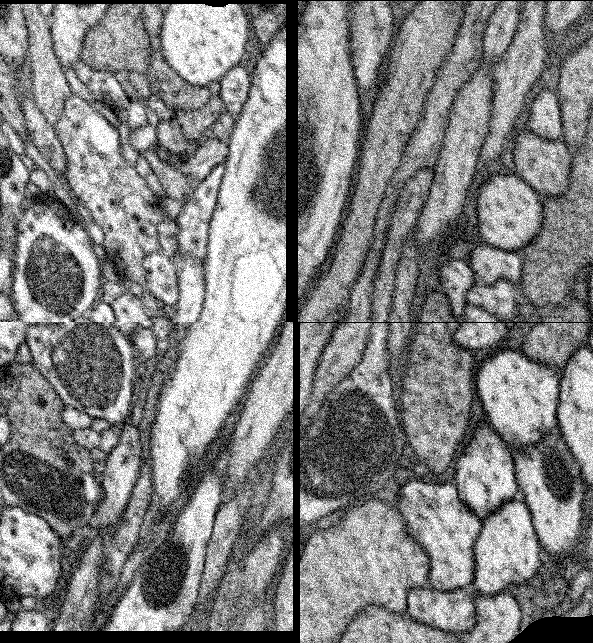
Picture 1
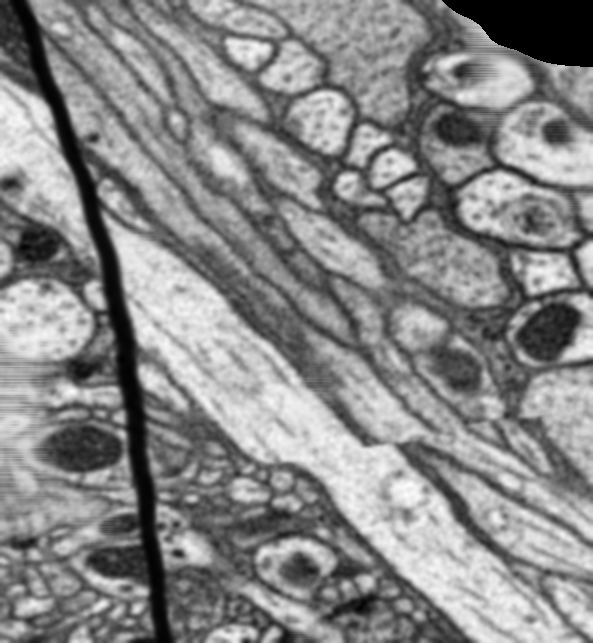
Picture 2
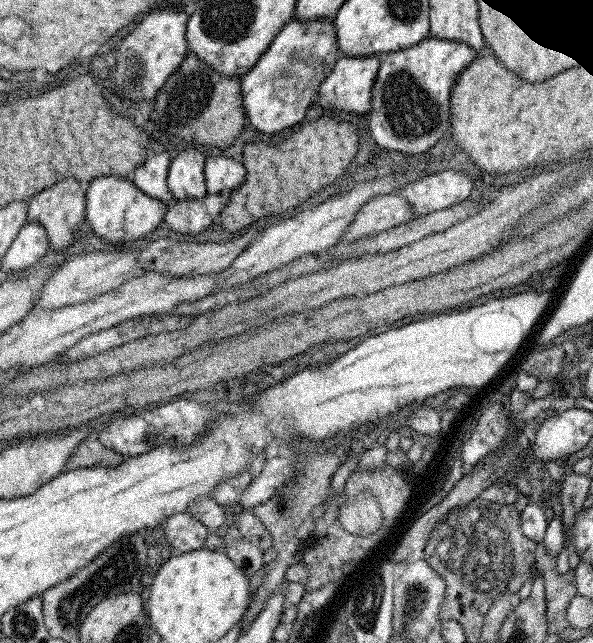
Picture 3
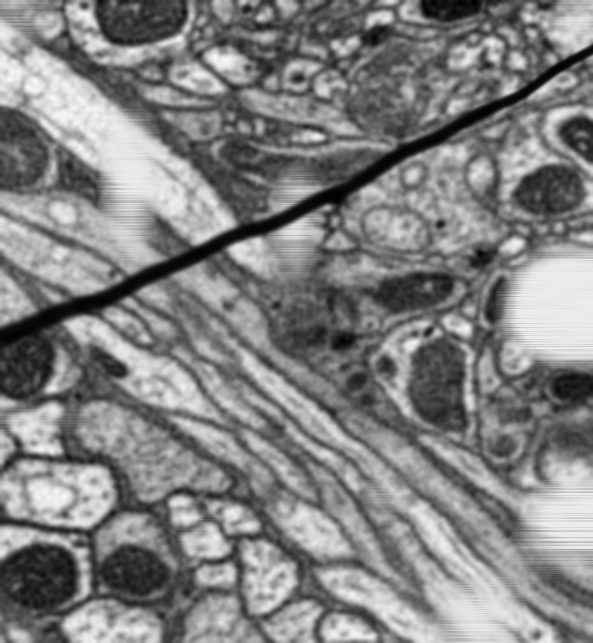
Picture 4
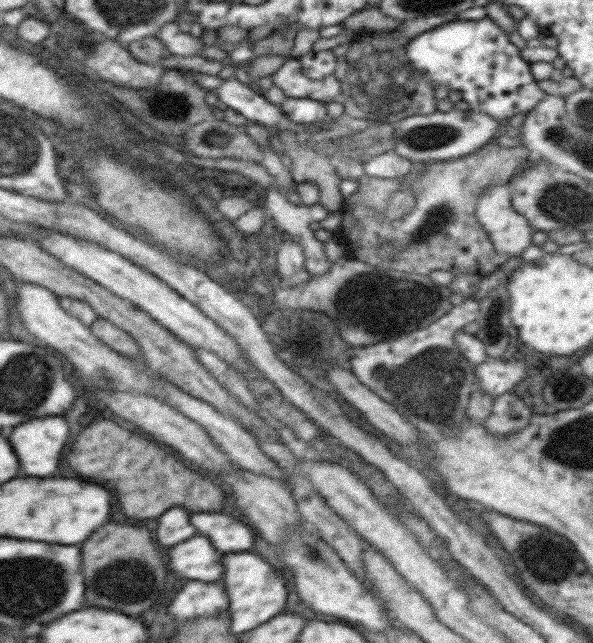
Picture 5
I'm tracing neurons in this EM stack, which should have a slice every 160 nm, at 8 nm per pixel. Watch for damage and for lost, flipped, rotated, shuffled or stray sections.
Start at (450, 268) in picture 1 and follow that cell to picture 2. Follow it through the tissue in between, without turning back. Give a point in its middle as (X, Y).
(349, 186)

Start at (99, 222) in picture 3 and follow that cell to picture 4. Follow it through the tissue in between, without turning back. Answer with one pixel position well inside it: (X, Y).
(269, 575)

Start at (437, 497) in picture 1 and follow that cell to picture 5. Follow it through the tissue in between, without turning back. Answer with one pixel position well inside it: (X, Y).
(3, 383)

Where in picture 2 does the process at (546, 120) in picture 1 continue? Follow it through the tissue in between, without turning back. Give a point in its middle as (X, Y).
(248, 54)

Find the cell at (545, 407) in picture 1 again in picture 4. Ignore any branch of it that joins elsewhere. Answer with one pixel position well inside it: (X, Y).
(64, 496)

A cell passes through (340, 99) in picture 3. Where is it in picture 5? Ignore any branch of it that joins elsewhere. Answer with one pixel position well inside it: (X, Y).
(40, 443)

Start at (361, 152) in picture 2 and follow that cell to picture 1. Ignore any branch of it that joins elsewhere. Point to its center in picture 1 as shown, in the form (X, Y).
(489, 263)

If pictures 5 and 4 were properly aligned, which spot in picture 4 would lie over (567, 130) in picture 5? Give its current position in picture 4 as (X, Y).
(562, 120)

